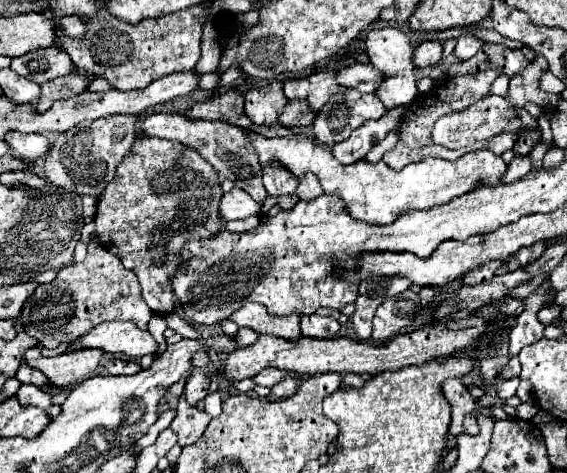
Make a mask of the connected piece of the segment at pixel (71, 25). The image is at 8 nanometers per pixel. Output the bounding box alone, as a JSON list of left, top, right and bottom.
[62,18,86,38]

